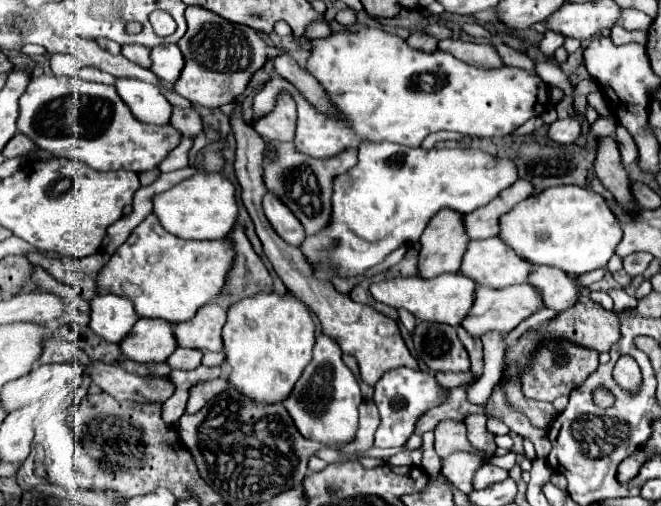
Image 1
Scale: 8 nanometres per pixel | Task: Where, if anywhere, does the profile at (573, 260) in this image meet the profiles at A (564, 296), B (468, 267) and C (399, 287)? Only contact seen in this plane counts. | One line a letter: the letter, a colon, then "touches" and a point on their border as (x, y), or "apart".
A: touches (554, 268)
B: touches (514, 251)
C: apart

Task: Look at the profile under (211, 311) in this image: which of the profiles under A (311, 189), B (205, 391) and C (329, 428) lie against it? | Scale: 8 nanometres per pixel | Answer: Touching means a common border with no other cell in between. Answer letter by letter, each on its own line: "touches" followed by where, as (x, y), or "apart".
A: apart
B: apart
C: apart

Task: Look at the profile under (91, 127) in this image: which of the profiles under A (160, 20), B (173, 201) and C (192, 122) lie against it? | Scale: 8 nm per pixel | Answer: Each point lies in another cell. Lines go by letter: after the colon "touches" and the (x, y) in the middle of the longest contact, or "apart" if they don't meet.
A: apart
B: apart
C: touches (175, 129)

